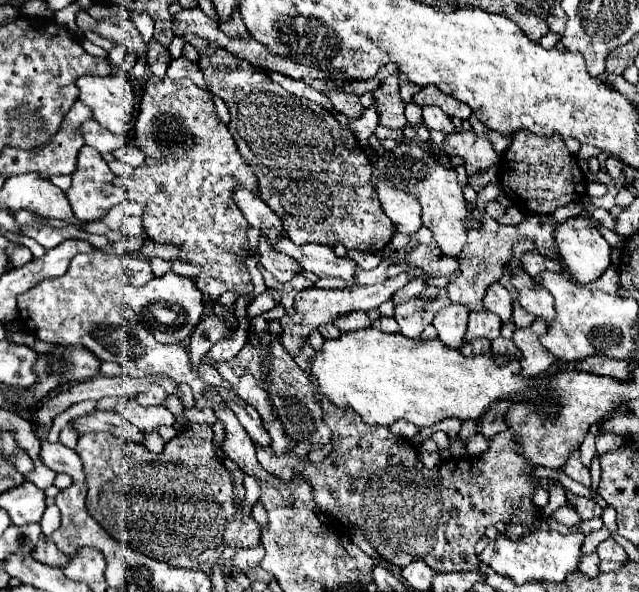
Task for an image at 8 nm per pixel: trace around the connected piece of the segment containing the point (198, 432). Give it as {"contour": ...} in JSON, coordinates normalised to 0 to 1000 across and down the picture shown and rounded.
{"contour":[[[293,716],[271,743],[258,747],[258,760],[252,767],[239,767],[221,750],[199,747],[167,730],[124,736],[117,764],[130,780],[136,814],[136,861],[142,875],[149,875],[167,902],[211,932],[258,946],[277,959],[302,959],[321,970],[333,966],[340,943],[355,922],[399,926],[405,919],[408,889],[393,868],[383,868],[380,845],[368,845],[365,807],[352,794],[349,780],[336,770],[330,740],[333,726],[327,716]]]}

